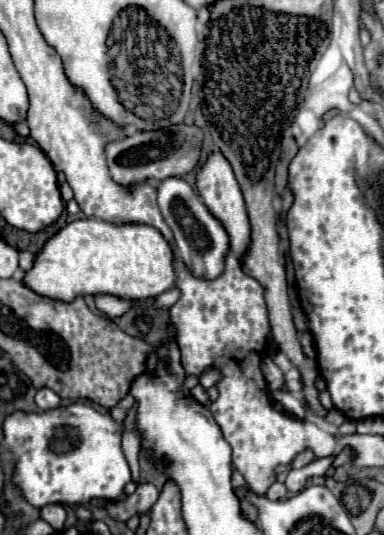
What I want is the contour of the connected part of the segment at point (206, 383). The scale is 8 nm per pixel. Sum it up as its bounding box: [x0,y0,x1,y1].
[199,369,221,389]

